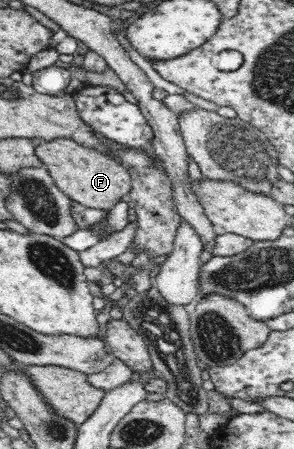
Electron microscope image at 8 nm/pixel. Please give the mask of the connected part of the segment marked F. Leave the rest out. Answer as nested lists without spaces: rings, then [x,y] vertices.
[[[70,139],[43,141],[35,149],[35,154],[44,163],[55,185],[73,201],[89,209],[109,212],[125,195],[131,194],[132,178],[120,163],[94,149],[85,149]]]

